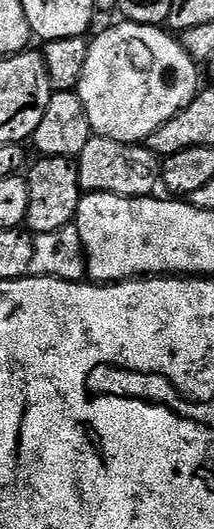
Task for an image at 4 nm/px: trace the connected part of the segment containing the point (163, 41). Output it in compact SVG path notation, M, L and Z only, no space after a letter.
M121 20L118 26L103 31L97 39L94 37L90 41L87 64L83 67L83 76L79 76L75 93L79 100L83 100L83 108L87 108L87 120L96 137L141 144L148 140L151 132L167 124L167 120L171 120L180 110L185 110L187 104L197 97L197 70L198 63L168 29Z

